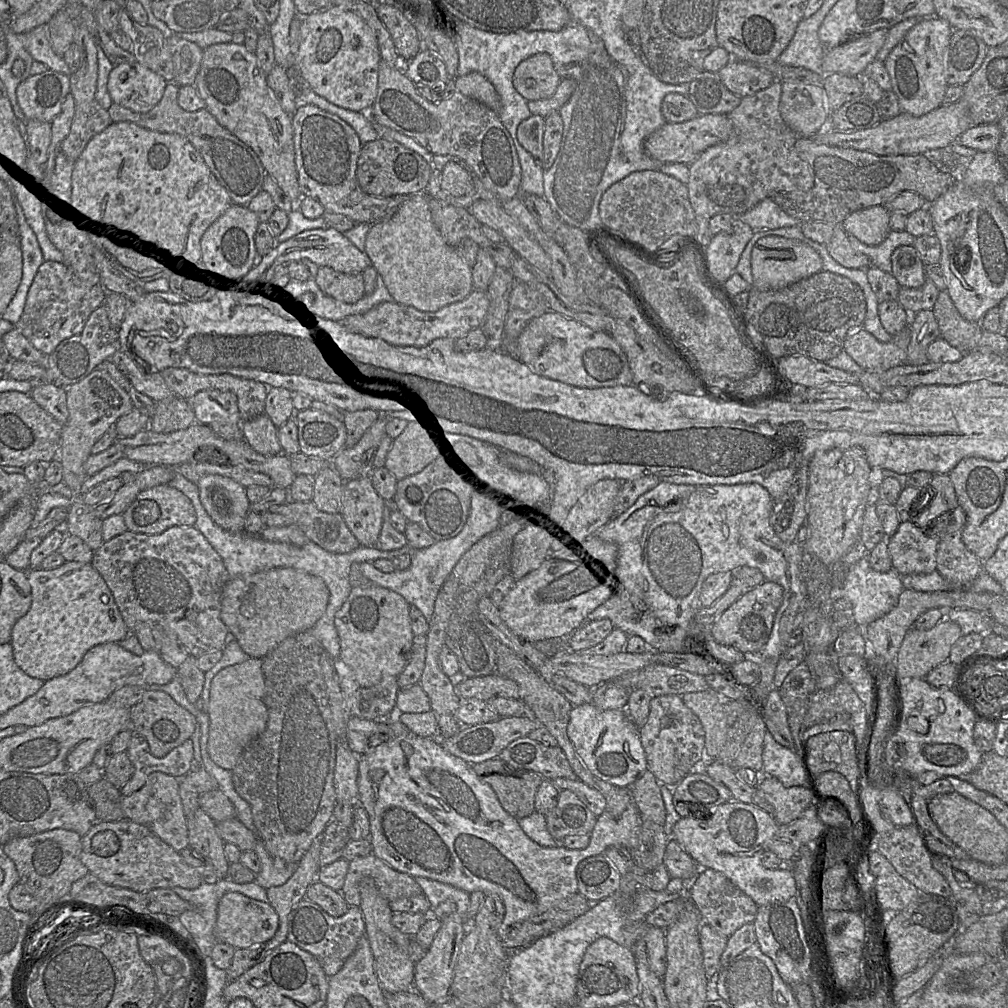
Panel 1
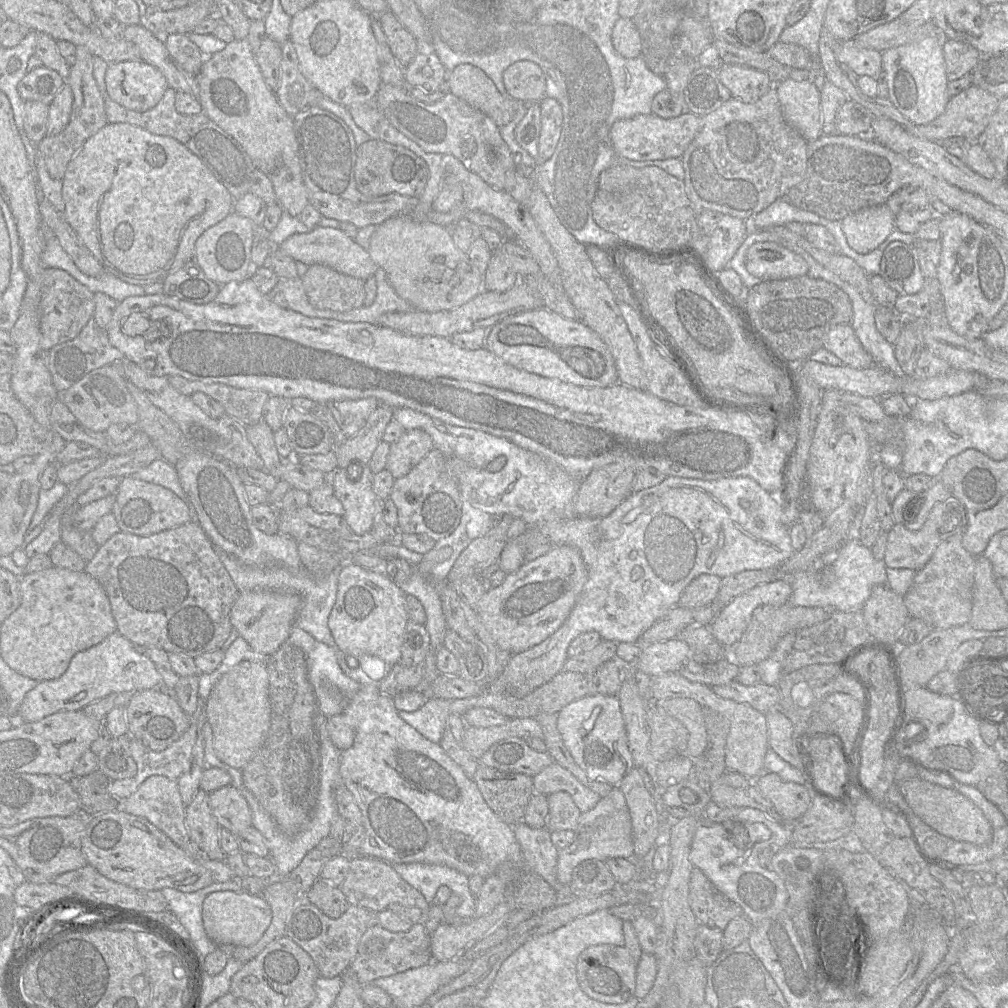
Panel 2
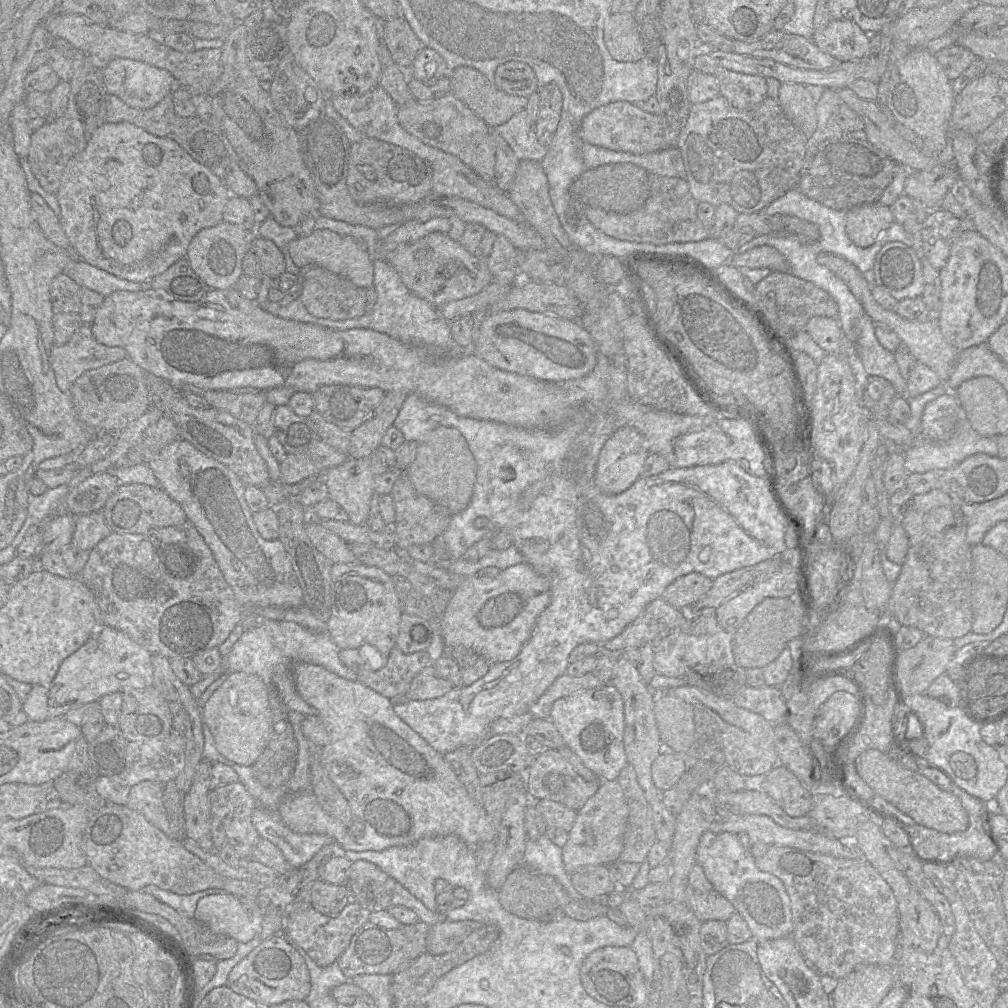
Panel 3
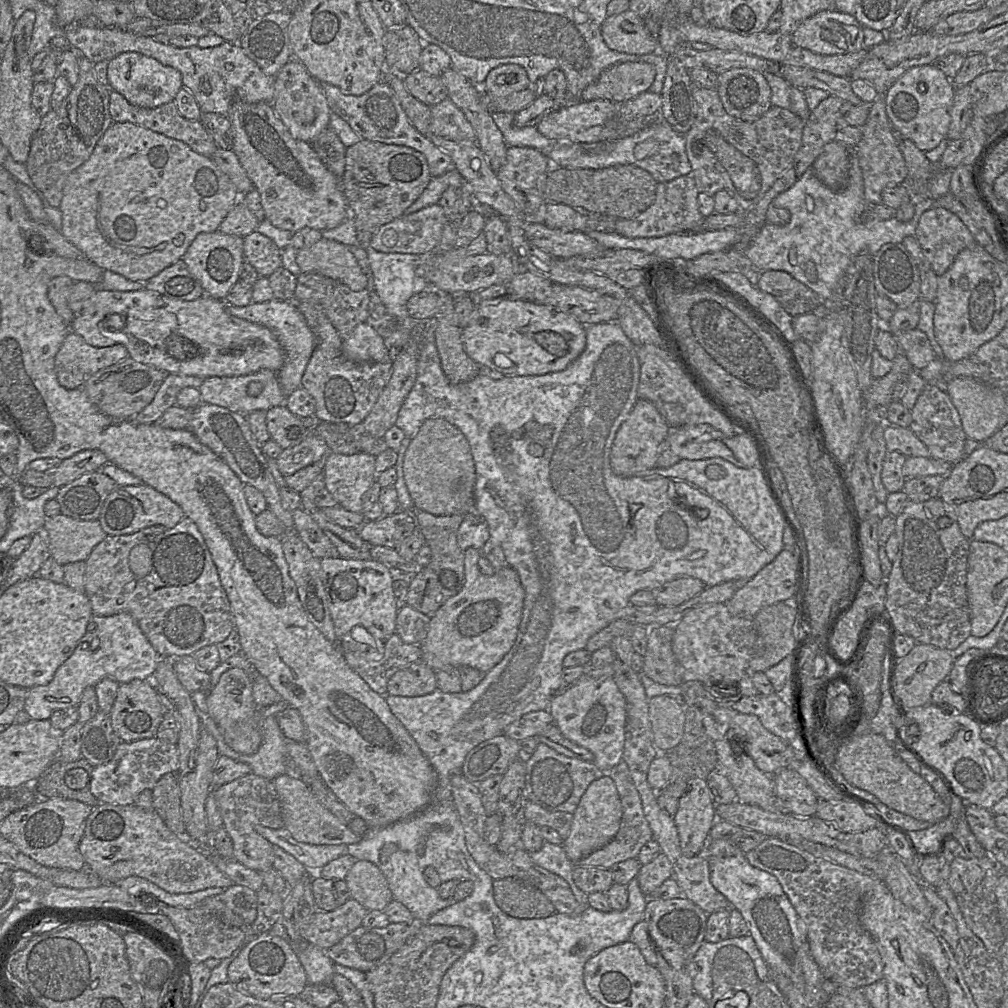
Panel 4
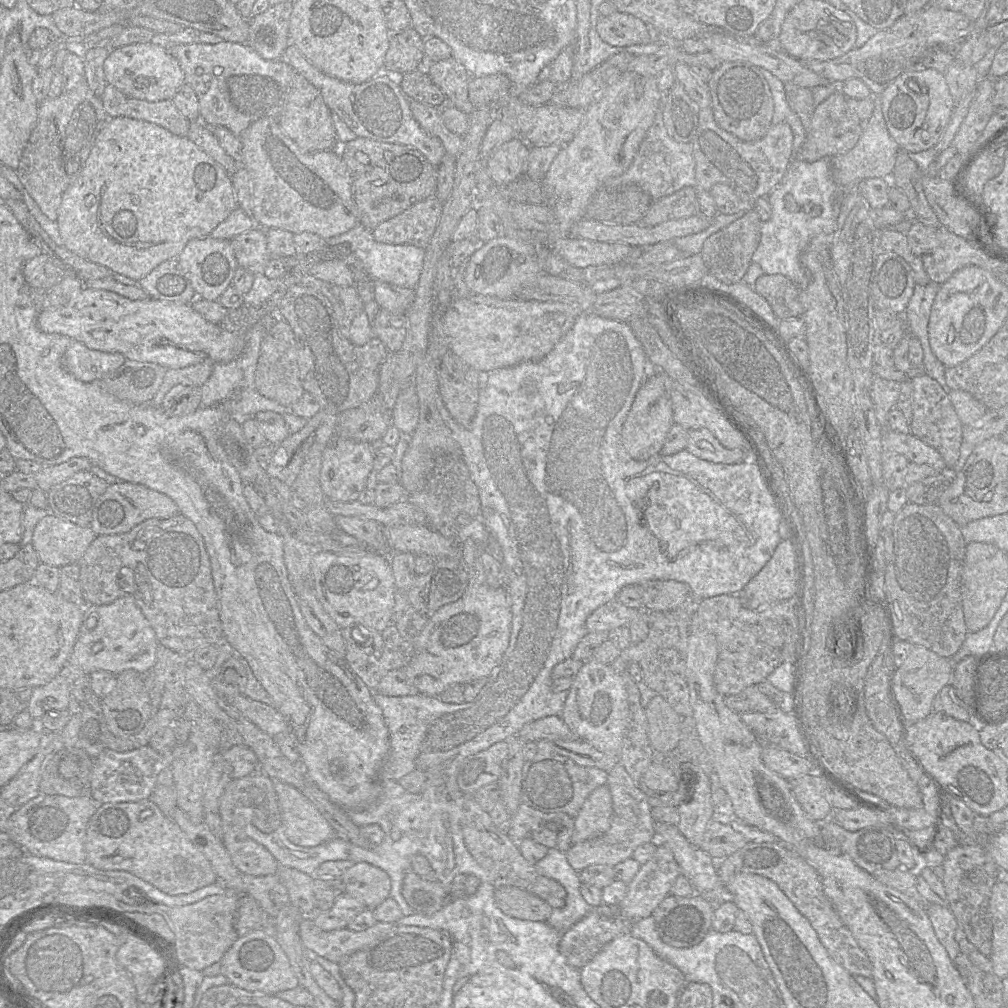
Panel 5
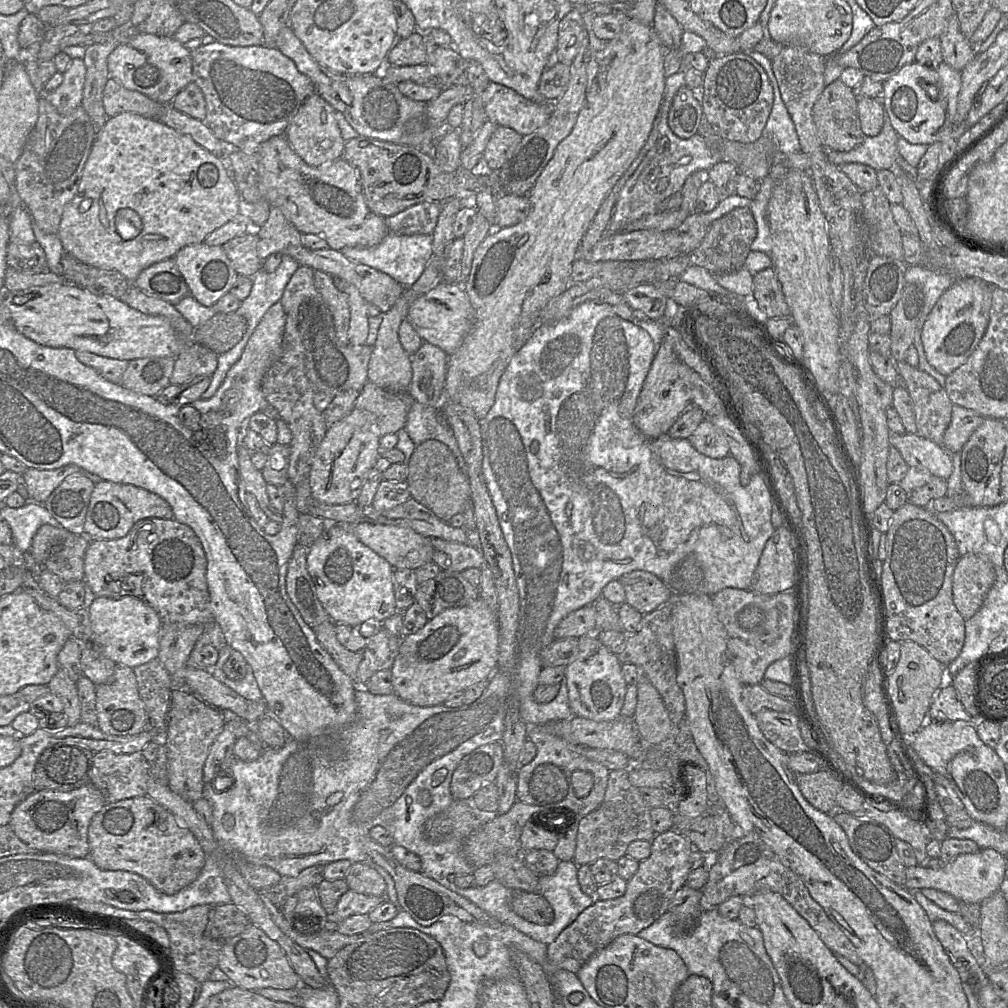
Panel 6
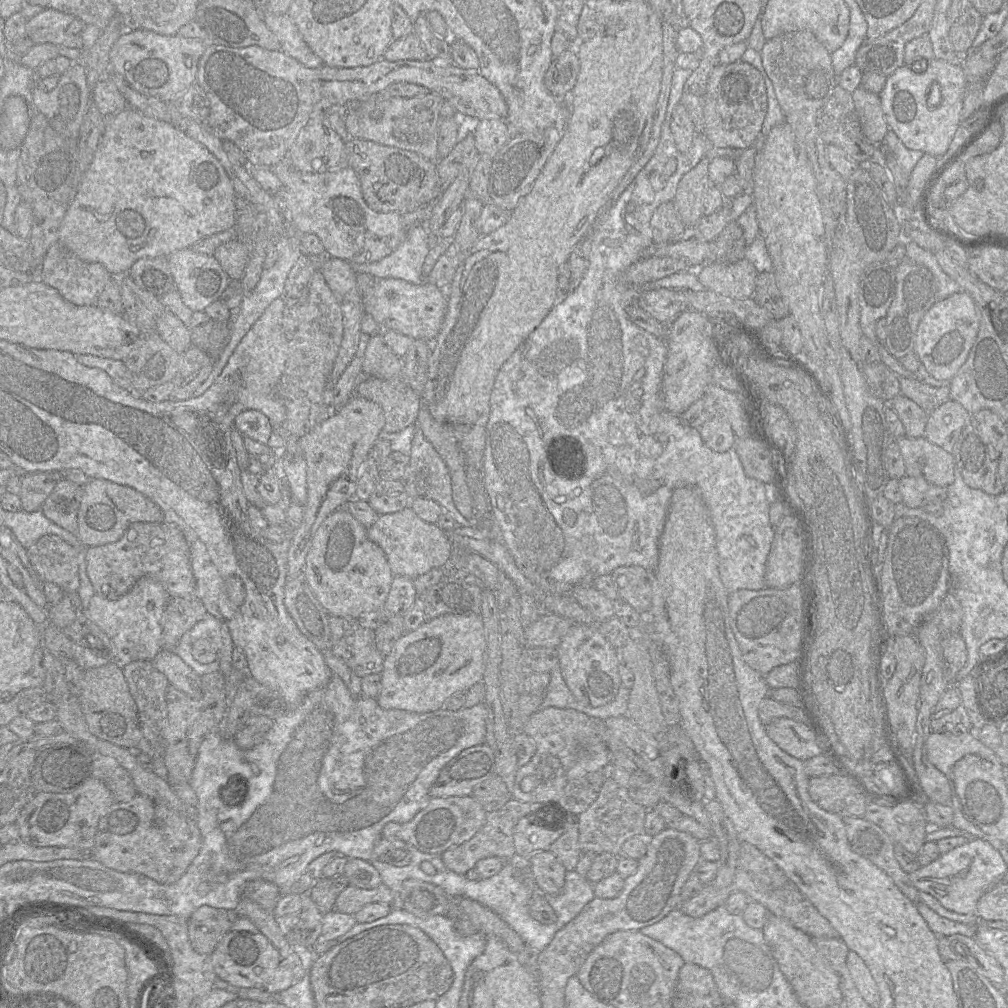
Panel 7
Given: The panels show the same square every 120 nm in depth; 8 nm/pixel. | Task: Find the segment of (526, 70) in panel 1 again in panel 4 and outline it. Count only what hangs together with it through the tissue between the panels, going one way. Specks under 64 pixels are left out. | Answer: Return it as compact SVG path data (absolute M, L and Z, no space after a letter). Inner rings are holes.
M504 64L492 69L480 86L488 94L505 97L527 89L530 81L526 70L516 64Z

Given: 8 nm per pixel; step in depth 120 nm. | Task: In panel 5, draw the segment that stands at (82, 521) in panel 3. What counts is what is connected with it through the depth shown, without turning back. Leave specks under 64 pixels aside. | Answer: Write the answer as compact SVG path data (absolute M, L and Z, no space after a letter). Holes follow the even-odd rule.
M51 513L37 523L31 544L41 563L61 568L78 563L96 536L90 527L80 527Z

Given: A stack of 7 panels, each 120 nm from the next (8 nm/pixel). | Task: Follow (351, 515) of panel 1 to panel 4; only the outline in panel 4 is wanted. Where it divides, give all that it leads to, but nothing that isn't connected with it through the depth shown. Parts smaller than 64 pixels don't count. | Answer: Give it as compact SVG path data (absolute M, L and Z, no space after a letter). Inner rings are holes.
M357 452L351 455L330 453L323 470L324 485L342 508L356 513L362 512L363 495L376 480L375 457Z

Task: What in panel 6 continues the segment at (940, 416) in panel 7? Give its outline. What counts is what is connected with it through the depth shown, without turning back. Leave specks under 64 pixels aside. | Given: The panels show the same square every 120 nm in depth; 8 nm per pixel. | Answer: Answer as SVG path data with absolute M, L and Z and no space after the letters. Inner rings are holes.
M953 405L951 421L943 437L943 447L949 453L960 452L985 418L972 409Z

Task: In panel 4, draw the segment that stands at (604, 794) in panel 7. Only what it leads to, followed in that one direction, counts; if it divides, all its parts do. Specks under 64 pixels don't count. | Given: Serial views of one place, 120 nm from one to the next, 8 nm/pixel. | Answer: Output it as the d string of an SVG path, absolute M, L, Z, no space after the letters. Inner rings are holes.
M621 760L617 765L606 772L605 775L613 779L621 801L622 818L619 830L607 845L580 859L578 862L573 863L574 867L589 866L611 869L611 867L621 861L637 859L641 848L648 841L653 839L652 830L644 815L640 794L633 783L627 763Z

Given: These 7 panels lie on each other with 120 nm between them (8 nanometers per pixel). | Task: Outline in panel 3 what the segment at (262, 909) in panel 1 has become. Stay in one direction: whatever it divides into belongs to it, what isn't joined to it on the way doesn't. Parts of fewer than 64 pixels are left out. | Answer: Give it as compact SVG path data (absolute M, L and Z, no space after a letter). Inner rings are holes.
M213 894L198 901L194 918L217 934L229 936L238 943L246 943L260 933L263 915L257 904L257 898L256 906L244 906L234 895Z

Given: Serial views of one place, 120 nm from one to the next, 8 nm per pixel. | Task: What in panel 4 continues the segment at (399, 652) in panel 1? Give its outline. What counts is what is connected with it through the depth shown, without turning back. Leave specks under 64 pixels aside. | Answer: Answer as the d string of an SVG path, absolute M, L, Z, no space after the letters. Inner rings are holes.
M324 558L320 561L327 604L339 639L355 626L364 627L375 639L385 642L396 630L398 608L393 592L395 573L383 563L370 560Z

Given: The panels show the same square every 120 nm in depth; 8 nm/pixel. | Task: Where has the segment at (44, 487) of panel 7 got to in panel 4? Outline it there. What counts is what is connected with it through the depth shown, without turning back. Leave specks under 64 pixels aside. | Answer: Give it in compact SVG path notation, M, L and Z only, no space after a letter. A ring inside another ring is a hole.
M98 449L82 450L60 461L50 472L52 486L62 487L87 472L99 470L106 464L106 455Z

